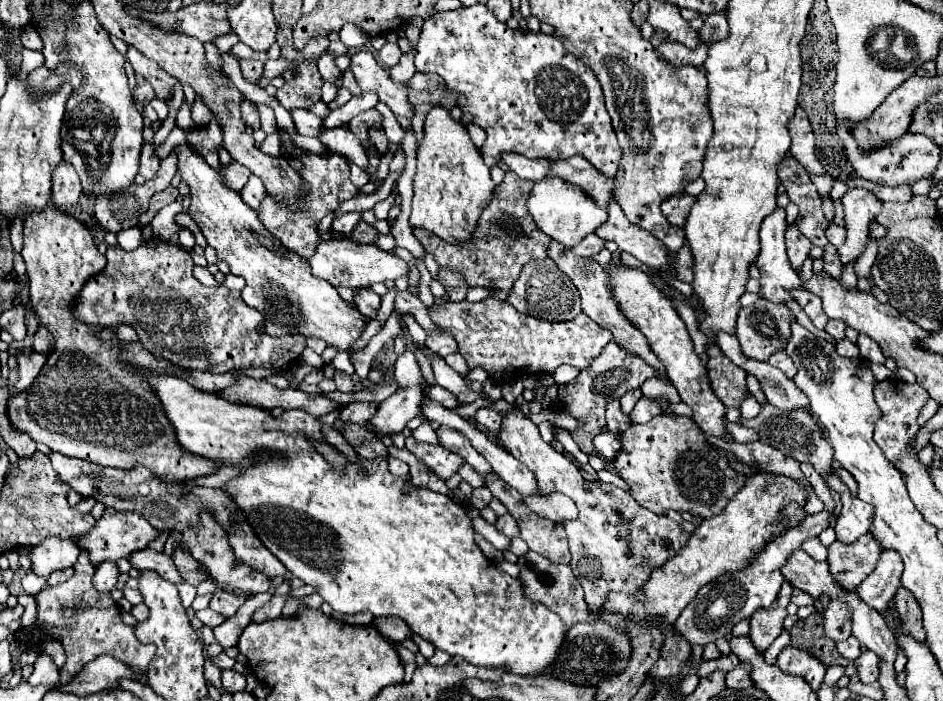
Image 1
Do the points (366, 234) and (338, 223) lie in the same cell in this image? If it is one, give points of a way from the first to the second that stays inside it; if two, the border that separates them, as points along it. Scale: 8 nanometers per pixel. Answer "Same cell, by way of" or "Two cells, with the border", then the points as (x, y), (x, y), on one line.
Two cells, with the border (343, 238), (346, 235), (351, 235), (351, 232), (353, 231), (353, 228), (357, 225), (357, 222), (360, 222), (362, 220)

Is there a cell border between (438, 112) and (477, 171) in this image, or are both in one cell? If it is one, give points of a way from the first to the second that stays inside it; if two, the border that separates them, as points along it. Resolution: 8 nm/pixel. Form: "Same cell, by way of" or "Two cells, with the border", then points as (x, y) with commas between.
Same cell, by way of (457, 142)

